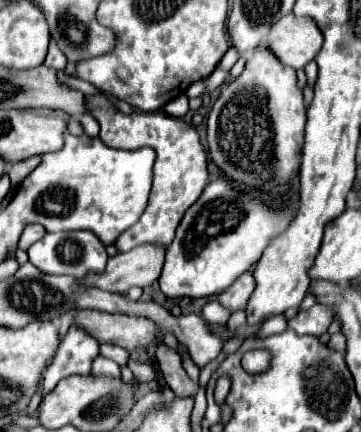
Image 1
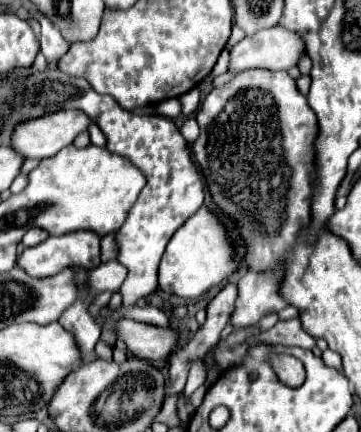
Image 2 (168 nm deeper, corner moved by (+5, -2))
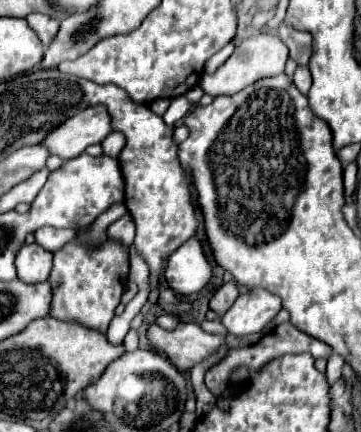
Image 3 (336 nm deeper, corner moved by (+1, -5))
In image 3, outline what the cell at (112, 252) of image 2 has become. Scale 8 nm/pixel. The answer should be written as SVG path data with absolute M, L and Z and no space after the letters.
M129 214L121 216L117 222L113 222L109 228L107 228L107 236L109 240L115 240L119 244L123 244L127 250L131 248L133 244L133 236L135 236L135 226L133 226L133 220Z

